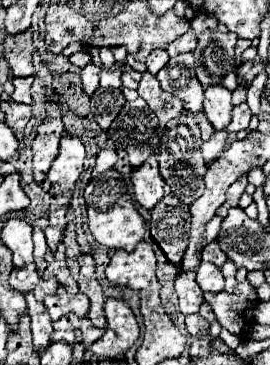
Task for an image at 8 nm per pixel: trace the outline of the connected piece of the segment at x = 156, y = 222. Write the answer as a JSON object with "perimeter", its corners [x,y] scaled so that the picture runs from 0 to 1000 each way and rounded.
{"perimeter":[[[615,534],[556,584],[563,655],[585,666],[630,721],[667,726],[704,644],[696,562],[681,562],[652,534]]]}

